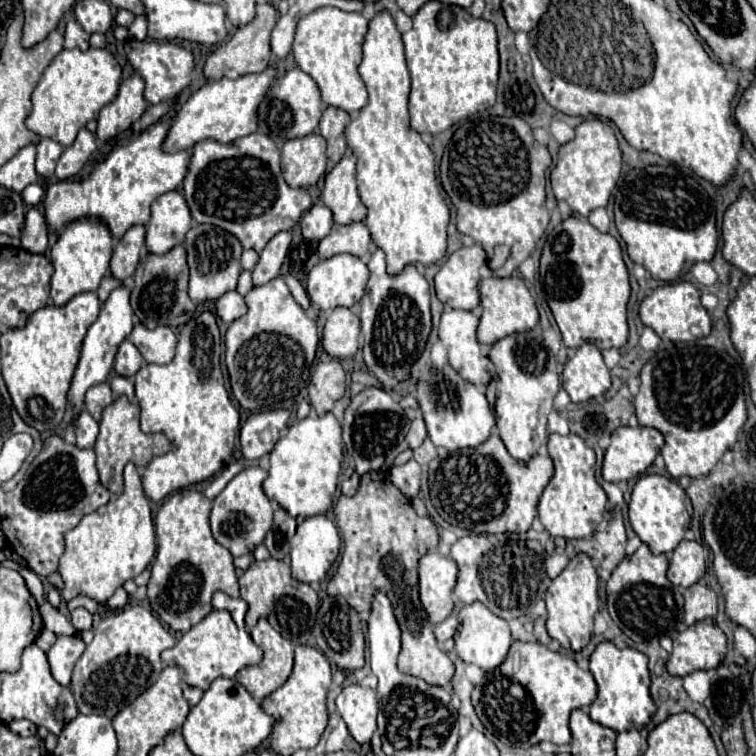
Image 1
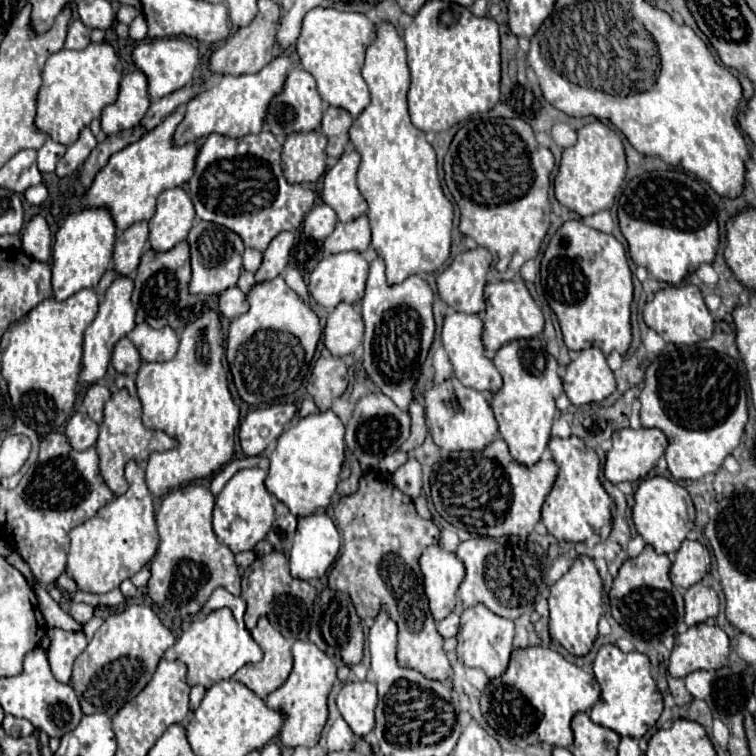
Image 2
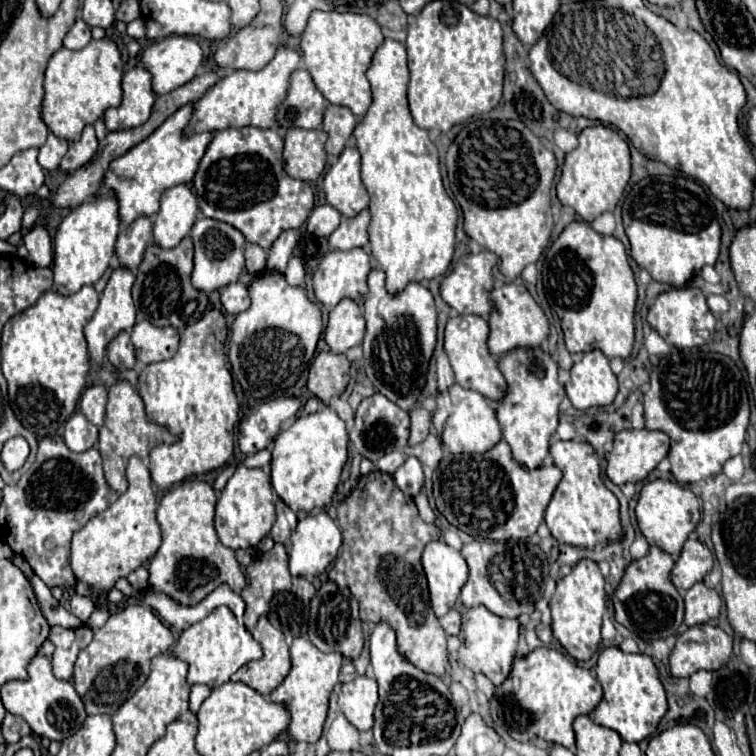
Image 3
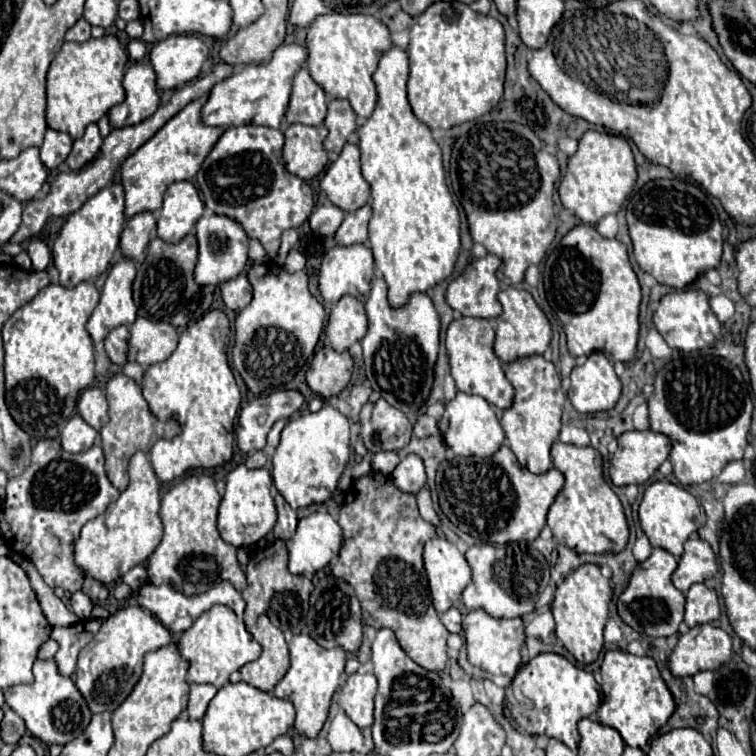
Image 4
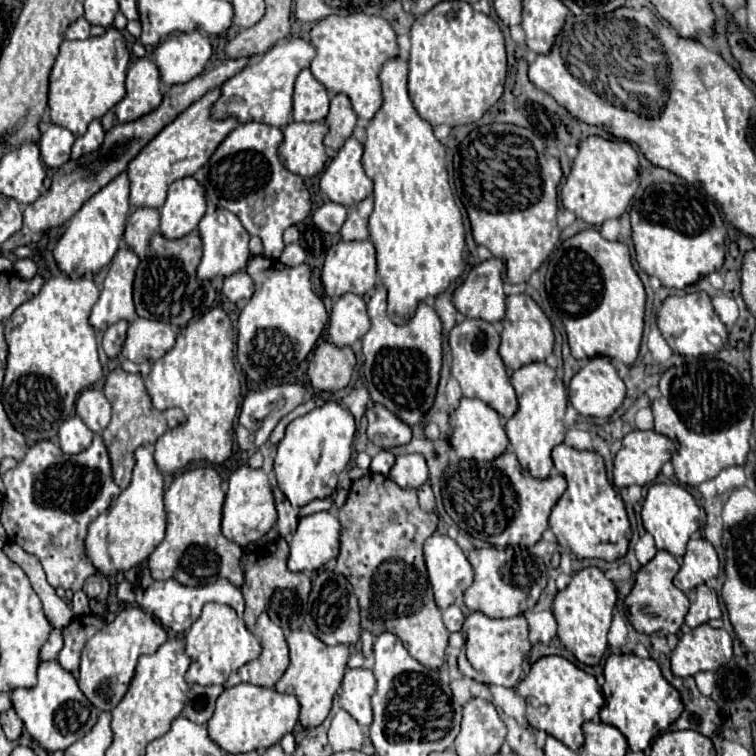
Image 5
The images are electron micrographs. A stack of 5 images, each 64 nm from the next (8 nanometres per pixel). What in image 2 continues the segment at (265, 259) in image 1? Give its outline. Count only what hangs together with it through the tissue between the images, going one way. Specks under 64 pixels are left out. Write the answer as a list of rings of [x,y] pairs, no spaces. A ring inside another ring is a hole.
[[[280,232],[266,248],[262,264],[258,268],[258,272],[254,274],[256,282],[264,282],[264,280],[272,280],[276,278],[288,262],[290,256],[290,248],[294,244],[294,234],[292,232]]]

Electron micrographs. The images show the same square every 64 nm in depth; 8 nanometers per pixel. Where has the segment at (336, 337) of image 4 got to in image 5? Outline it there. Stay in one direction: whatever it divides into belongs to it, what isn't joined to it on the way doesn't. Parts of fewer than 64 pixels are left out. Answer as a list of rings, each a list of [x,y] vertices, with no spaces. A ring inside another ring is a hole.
[[[344,294],[340,300],[332,306],[330,324],[328,324],[328,336],[332,344],[338,348],[352,346],[356,340],[360,340],[370,328],[370,318],[366,314],[366,304],[356,294]]]

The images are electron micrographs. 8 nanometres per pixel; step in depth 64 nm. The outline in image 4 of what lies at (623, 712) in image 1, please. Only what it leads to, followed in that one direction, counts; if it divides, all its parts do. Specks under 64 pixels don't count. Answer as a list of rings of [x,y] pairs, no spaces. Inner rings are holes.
[[[608,650],[600,666],[600,676],[604,700],[596,710],[596,720],[618,730],[628,746],[644,746],[674,712],[672,694],[666,688],[656,662],[648,656],[634,656],[624,650]]]

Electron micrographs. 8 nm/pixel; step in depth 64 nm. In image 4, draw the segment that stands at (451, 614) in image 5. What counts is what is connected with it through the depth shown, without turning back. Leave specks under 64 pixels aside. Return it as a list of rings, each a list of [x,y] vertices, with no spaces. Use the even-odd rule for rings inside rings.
[[[450,608],[448,612],[444,612],[444,614],[440,616],[440,620],[442,620],[442,624],[446,626],[448,632],[460,634],[460,630],[462,630],[462,626],[460,626],[460,612],[458,612],[456,608]]]

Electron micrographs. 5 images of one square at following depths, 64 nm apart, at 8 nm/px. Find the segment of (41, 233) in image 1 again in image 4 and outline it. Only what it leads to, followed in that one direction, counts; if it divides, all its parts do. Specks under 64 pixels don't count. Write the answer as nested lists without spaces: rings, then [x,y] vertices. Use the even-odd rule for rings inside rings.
[[[36,236],[36,240],[28,242],[28,254],[32,260],[32,266],[36,270],[46,270],[46,266],[50,264],[50,248],[48,244]]]

